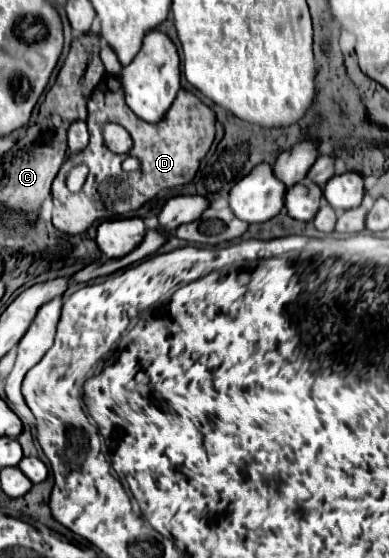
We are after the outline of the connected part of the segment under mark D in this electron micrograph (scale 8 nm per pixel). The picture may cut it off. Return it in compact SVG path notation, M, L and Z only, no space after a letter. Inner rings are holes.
M106 74L102 82L98 84L98 88L92 92L88 100L88 114L90 114L88 116L88 130L90 130L88 148L80 152L78 156L72 156L72 158L68 156L58 176L52 182L52 200L54 200L52 222L58 230L66 234L82 234L96 220L102 220L102 218L126 216L128 212L134 212L142 204L152 200L160 190L188 184L194 178L200 166L200 160L206 156L216 136L216 126L214 126L216 114L192 92L180 90L170 110L166 112L166 118L158 124L150 124L150 122L142 122L140 118L134 118L134 112L124 102L122 82L118 82L118 76L110 76L110 74ZM108 122L128 126L128 134L132 136L132 142L134 142L128 154L114 154L106 148L104 138L102 138L102 126ZM126 156L140 158L142 162L140 170L124 172L120 164L124 162ZM78 164L88 166L88 178L82 190L74 194L66 186L66 176Z

